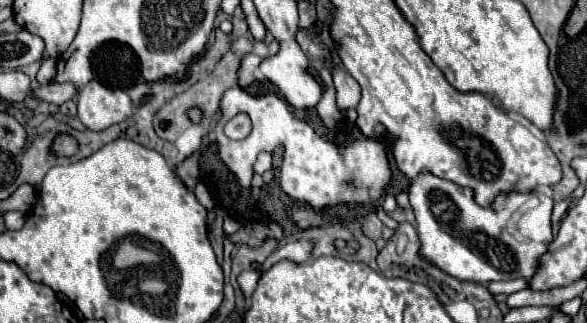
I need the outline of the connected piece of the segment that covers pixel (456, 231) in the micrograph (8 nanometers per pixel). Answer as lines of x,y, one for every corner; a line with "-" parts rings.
422,171
408,187
410,207
416,215
420,255
434,267
458,281
490,283
510,279
532,279
540,267
540,257
554,241
552,235
552,197
544,193
498,193
490,207
474,201
470,187
460,187

